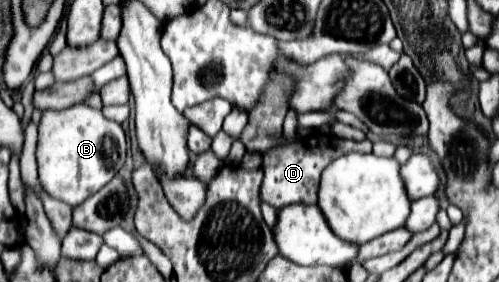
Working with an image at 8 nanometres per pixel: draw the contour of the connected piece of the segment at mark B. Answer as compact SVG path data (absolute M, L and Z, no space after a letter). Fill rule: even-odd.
M76 104L68 106L68 110L46 110L38 124L38 148L36 148L36 160L38 160L38 172L40 182L44 190L72 208L82 204L88 196L98 192L108 180L116 176L116 172L124 166L126 158L126 136L118 122L108 120L102 110L94 110L88 104Z

